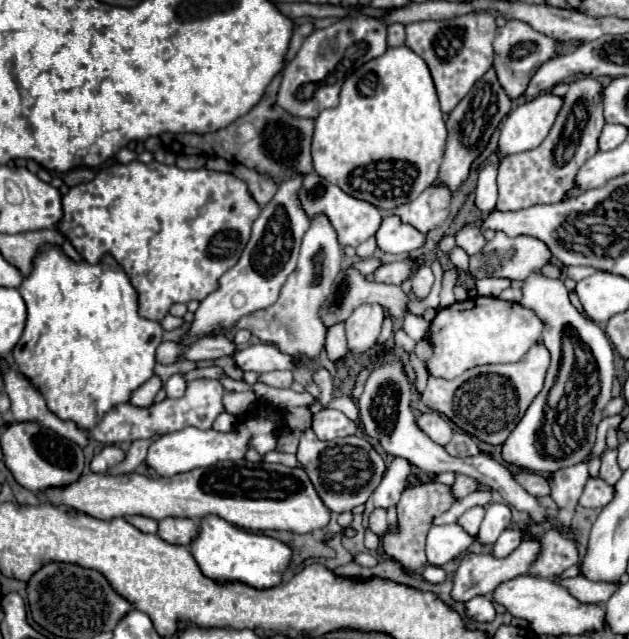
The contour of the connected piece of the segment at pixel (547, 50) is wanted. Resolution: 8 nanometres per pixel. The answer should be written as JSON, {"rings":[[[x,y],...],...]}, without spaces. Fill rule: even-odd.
{"rings":[[[508,20],[506,26],[496,30],[494,38],[494,68],[498,74],[498,80],[506,94],[514,100],[524,94],[530,78],[534,72],[550,58],[556,56],[558,40],[552,40],[550,36],[544,36],[542,32],[536,32],[530,24],[524,24],[520,20]]]}

